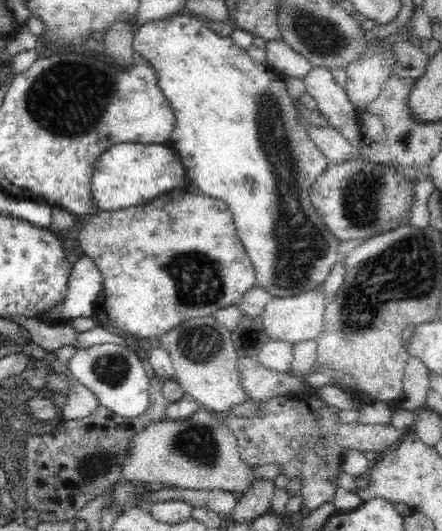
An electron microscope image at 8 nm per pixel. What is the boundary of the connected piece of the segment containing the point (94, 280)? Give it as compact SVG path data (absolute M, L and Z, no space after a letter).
M84 254L77 260L69 274L67 287L69 287L69 292L63 298L61 306L43 319L64 323L77 316L92 316L95 312L95 299L103 290L103 283L99 268L89 256Z

